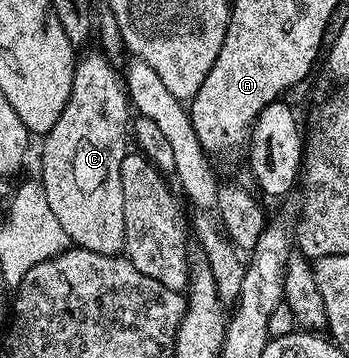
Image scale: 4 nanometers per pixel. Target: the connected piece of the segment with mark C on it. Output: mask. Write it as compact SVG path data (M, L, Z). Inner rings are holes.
M96 51L88 57L80 56L75 62L73 87L61 119L42 138L43 176L41 182L45 196L49 199L50 210L57 215L58 222L65 229L71 243L78 248L98 253L124 252L125 245L125 199L121 191L121 159L129 152L127 124L133 117L133 106L127 96L124 78L111 65L102 52Z

